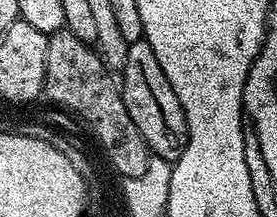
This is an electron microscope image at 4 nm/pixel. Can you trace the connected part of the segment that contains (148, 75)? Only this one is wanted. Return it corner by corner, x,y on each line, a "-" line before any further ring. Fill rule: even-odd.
146,41
130,43
126,66
120,71
120,89
124,104
128,108
128,116
132,116
132,124
140,128
140,136
144,136
151,151
159,158
177,158
186,146
188,136
184,108
168,76
164,76
164,68
160,68
156,52
152,52

